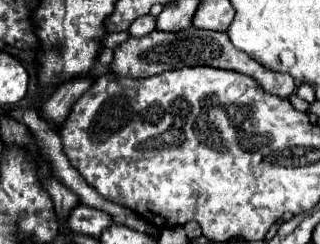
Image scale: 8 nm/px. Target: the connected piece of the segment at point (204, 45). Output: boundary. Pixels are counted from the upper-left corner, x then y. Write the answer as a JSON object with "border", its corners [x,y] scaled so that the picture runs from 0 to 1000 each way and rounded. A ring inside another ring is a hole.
{"border":[[[591,111],[553,135],[516,135],[516,127],[478,127],[453,152],[403,152],[384,184],[359,201],[359,242],[347,266],[347,291],[366,307],[391,316],[472,316],[497,307],[516,291],[566,283],[566,275],[609,275],[609,266],[653,266],[653,275],[684,275],[684,283],[722,283],[766,299],[791,324],[809,332],[828,373],[866,389],[866,398],[903,398],[922,373],[922,332],[909,307],[891,299],[853,299],[816,275],[803,250],[778,242],[778,225],[741,209],[709,135],[666,135],[616,111]]]}

